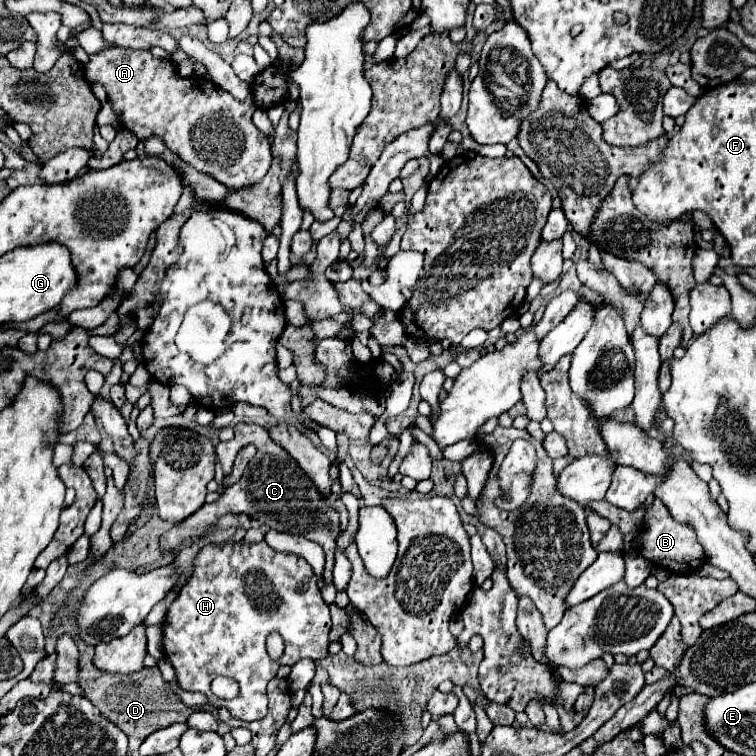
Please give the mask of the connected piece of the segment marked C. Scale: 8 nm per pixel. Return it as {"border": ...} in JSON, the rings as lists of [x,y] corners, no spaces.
{"border":[[[235,424],[235,438],[229,442],[219,442],[217,456],[223,464],[223,472],[231,472],[231,464],[235,460],[235,454],[249,442],[257,446],[255,458],[247,464],[241,480],[221,494],[217,502],[203,504],[193,516],[189,516],[185,522],[175,524],[159,538],[159,550],[161,552],[177,552],[179,546],[187,540],[195,540],[205,536],[213,526],[217,526],[219,518],[227,512],[243,512],[251,516],[253,520],[265,522],[273,530],[289,532],[289,534],[303,534],[309,540],[315,540],[323,546],[327,554],[327,580],[333,582],[331,570],[333,570],[333,550],[335,550],[335,538],[339,534],[339,514],[325,502],[325,498],[317,492],[313,482],[307,478],[307,474],[299,468],[299,464],[277,444],[271,440],[269,432],[261,428],[259,424]]]}

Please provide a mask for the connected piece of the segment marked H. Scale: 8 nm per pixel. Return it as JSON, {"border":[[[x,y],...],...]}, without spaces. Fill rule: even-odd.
{"border":[[[229,542],[223,548],[205,546],[195,558],[195,570],[191,578],[181,588],[177,600],[171,604],[165,624],[163,624],[163,644],[165,656],[175,666],[177,682],[183,690],[203,692],[209,698],[209,704],[217,708],[227,708],[239,720],[261,720],[267,712],[267,682],[275,678],[279,666],[293,666],[303,658],[321,660],[329,654],[329,630],[331,616],[329,606],[325,604],[319,588],[315,572],[309,564],[287,552],[275,552],[269,544],[235,544]],[[271,632],[279,632],[285,642],[285,652],[279,660],[271,660],[267,656],[265,640]],[[215,676],[229,676],[239,682],[241,692],[233,700],[221,700],[211,692],[211,680]]]}

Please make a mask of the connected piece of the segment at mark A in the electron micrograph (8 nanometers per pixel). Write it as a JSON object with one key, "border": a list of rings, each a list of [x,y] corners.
{"border":[[[107,48],[99,54],[93,54],[89,64],[85,66],[85,76],[89,80],[101,82],[107,90],[107,98],[113,102],[115,114],[121,116],[121,124],[139,140],[149,136],[159,136],[171,152],[181,156],[189,166],[197,168],[199,172],[211,174],[215,180],[225,184],[231,190],[247,188],[263,180],[271,166],[271,146],[267,136],[261,136],[261,130],[251,122],[253,112],[257,106],[249,96],[245,102],[235,100],[223,88],[211,84],[205,78],[181,78],[177,74],[177,66],[171,60],[157,60],[147,50],[125,50],[125,48]]]}

